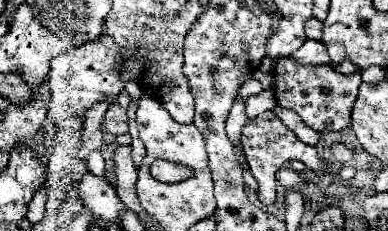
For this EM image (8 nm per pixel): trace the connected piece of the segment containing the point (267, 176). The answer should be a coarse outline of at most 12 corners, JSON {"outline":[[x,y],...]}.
{"outline":[[273,113],[243,127],[259,201],[275,203],[275,173],[299,159],[317,175],[329,161]]}

